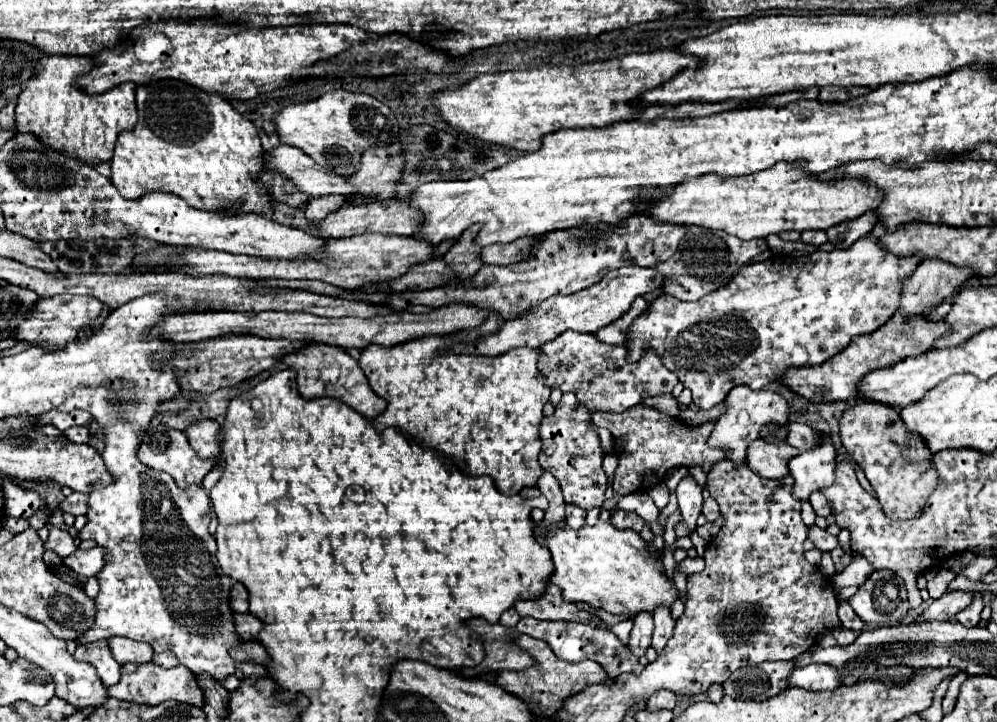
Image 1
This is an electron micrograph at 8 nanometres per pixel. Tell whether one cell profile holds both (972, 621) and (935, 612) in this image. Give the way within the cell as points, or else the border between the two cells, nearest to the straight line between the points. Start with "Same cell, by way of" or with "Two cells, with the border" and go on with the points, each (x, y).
Two cells, with the border (955, 618), (960, 611), (963, 611), (970, 605), (977, 594)

